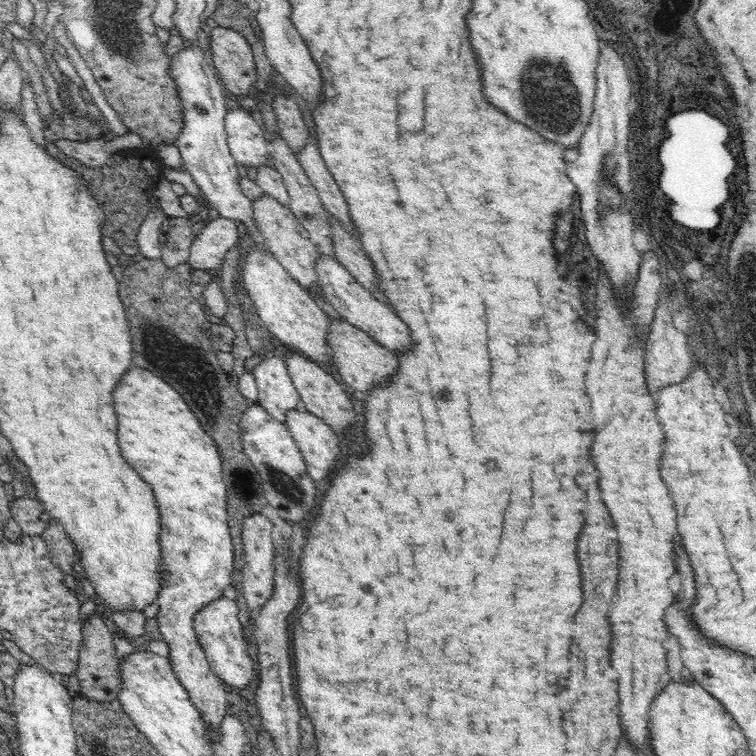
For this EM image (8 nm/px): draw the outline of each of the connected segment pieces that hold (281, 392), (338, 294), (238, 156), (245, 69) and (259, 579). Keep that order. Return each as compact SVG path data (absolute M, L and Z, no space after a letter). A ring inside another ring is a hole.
M267 344L265 348L253 352L252 356L260 358L252 372L259 392L259 404L268 411L270 417L285 422L287 412L302 405L287 364Z
M319 254L316 261L316 276L319 279L321 294L346 321L368 333L385 349L393 353L406 352L411 342L410 328L398 318L388 304L379 301L372 292L364 289L334 255Z
M230 109L225 116L225 129L227 130L227 143L232 156L238 164L253 164L258 168L265 164L265 156L270 154L270 144L264 138L264 132L249 112L242 109Z
M217 27L212 29L209 45L211 62L224 89L238 98L250 98L257 77L248 41L230 28Z
M262 513L252 514L246 517L243 522L241 546L244 546L244 570L242 570L242 586L244 586L244 594L248 600L250 608L258 608L262 606L272 596L275 574L275 558L276 549L272 545L272 528L274 523L270 518Z

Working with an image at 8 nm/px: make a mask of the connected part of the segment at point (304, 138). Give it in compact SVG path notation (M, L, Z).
M286 93L274 96L272 110L278 120L279 132L282 133L284 140L292 147L294 154L300 152L302 146L308 144L310 132L304 124L304 118L296 101Z

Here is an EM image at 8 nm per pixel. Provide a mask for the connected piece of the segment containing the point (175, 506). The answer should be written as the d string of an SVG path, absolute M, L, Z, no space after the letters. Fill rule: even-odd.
M142 368L142 370L130 372L130 374L124 378L124 384L118 386L118 390L116 390L116 394L114 394L114 410L116 410L116 416L118 416L118 442L120 442L120 450L122 450L124 458L128 458L128 464L130 464L130 466L136 466L136 472L144 478L144 482L150 484L152 492L156 494L156 500L158 500L156 504L158 504L158 510L160 510L160 516L162 516L162 520L160 520L160 526L162 526L162 530L160 530L160 548L162 548L162 550L160 550L162 588L160 589L159 597L156 598L155 601L159 606L159 612L157 614L159 631L162 632L162 636L164 636L163 640L166 640L166 644L169 646L169 661L171 662L173 671L184 685L192 702L195 703L195 706L199 709L199 714L206 721L211 733L215 733L220 722L228 715L227 690L221 678L217 677L211 669L209 660L206 660L207 656L204 650L202 650L202 646L198 644L199 638L195 633L194 618L195 614L206 606L208 602L215 601L216 598L223 596L222 591L228 588L230 583L235 581L236 552L233 540L230 540L229 524L226 524L226 520L228 520L228 516L226 516L226 484L224 484L224 480L222 480L222 460L220 460L220 452L218 452L214 440L202 430L198 418L190 412L188 404L180 398L180 394L178 394L172 386L168 386L168 382L164 382L162 378L156 380L156 376L154 376L152 372L148 372L148 370L144 370L144 368Z

